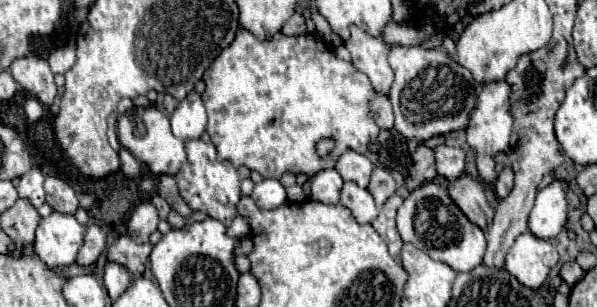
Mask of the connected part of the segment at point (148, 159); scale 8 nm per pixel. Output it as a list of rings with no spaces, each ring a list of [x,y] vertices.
[[[145,107],[145,109],[133,109],[131,113],[125,113],[119,117],[119,143],[127,147],[139,161],[143,161],[155,175],[175,175],[179,167],[187,161],[185,155],[185,141],[175,137],[169,127],[169,117],[155,107]]]

